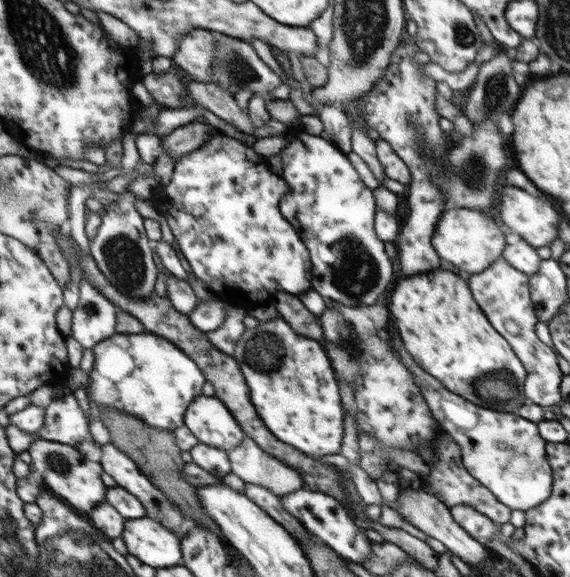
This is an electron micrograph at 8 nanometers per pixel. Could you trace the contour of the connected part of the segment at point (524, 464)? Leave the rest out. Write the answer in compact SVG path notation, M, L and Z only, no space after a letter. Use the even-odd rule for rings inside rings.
M390 331L390 335L387 332L382 334L401 357L401 362L412 372L440 428L460 446L464 467L472 477L512 510L527 512L550 497L553 471L546 452L547 442L540 437L537 423L514 413L484 408L444 389L444 385L440 387L440 381L422 371L414 358L406 353L398 334L394 331Z

